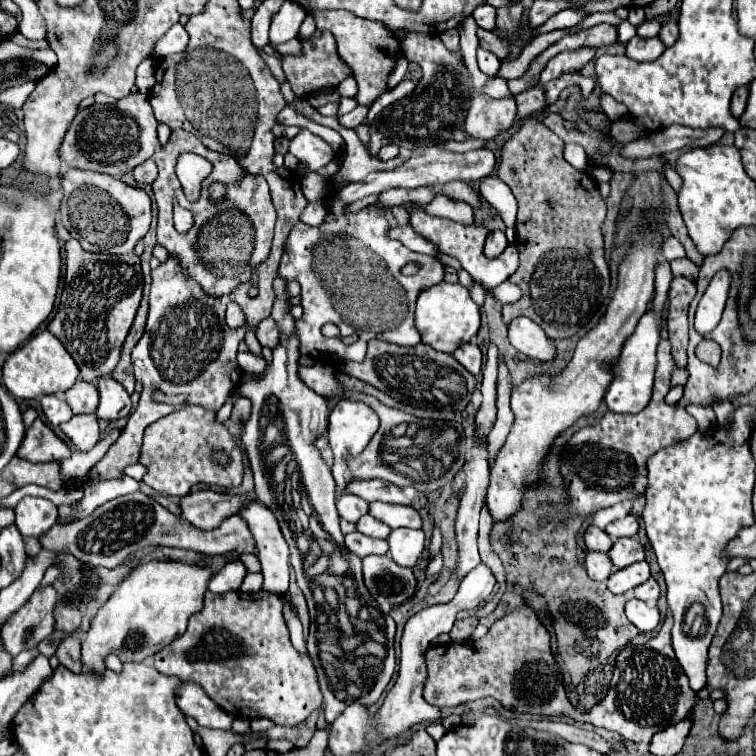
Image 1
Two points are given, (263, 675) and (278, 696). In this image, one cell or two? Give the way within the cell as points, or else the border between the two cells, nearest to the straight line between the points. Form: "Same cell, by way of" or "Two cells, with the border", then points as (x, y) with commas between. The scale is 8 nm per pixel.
Same cell, by way of (269, 687)

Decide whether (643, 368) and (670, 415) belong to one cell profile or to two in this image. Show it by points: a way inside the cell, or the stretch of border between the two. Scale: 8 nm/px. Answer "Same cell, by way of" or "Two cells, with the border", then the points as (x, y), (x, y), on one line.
Two cells, with the border (608, 411), (615, 412), (616, 414), (637, 414), (649, 404), (653, 394), (653, 383), (657, 366), (657, 347), (661, 339)

